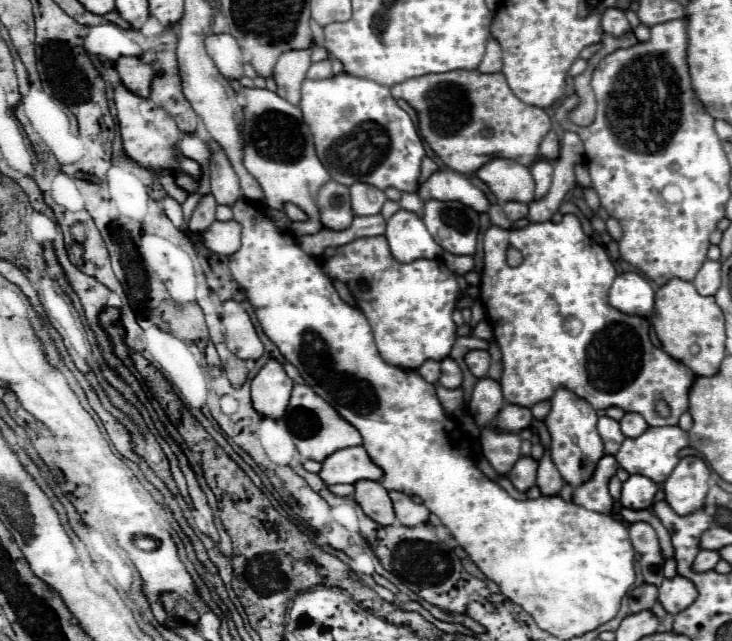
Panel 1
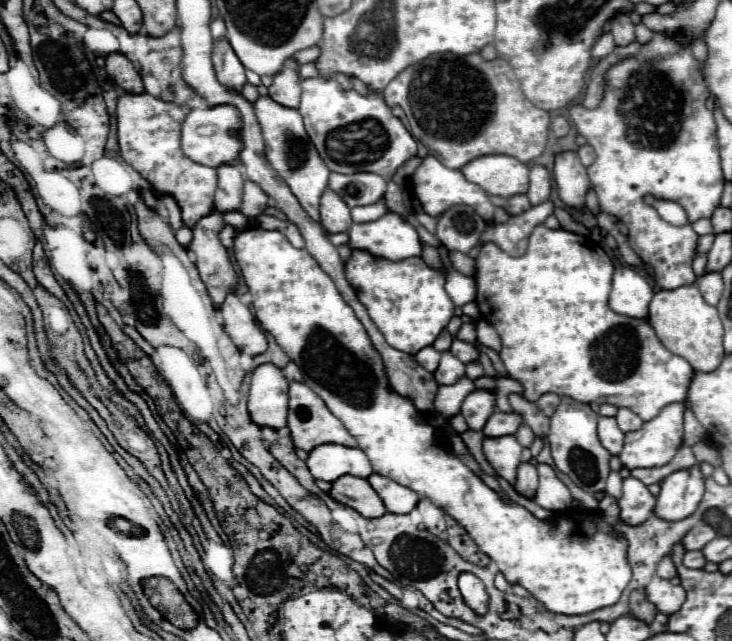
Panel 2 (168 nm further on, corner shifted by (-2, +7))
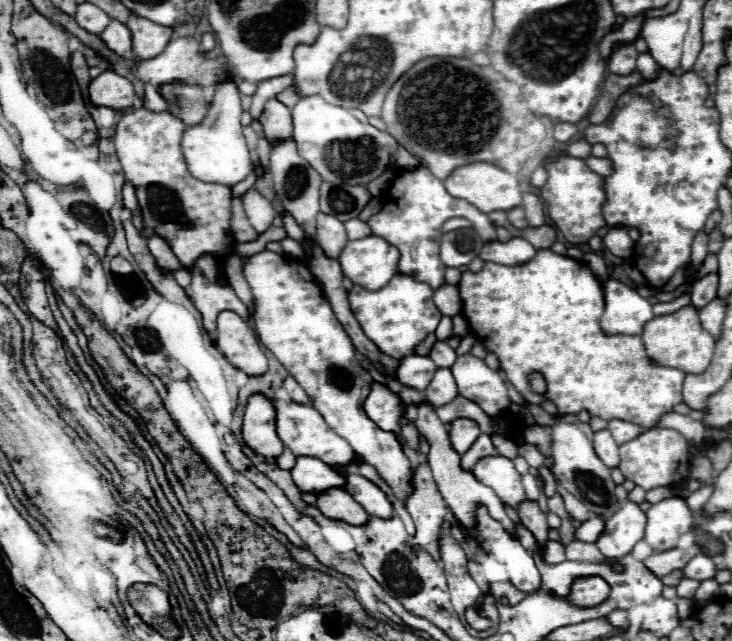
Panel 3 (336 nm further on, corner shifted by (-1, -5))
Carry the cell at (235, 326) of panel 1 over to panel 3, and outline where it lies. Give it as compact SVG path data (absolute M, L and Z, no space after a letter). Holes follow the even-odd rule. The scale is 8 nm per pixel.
M221 312L217 318L217 348L225 358L249 376L259 376L267 368L267 356L261 352L257 336L247 320L235 312Z

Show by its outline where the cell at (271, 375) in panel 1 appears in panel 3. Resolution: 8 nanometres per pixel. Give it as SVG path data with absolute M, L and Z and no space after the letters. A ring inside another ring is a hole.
M257 392L249 398L243 418L243 440L265 458L277 458L283 452L283 444L275 432L275 416L277 410L265 394Z

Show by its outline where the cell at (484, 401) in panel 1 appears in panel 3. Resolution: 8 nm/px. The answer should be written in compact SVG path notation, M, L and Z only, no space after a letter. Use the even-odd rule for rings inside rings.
M459 418L459 420L453 420L449 424L449 438L451 438L453 448L459 454L465 454L471 448L471 444L479 438L479 434L481 434L481 430L479 430L479 424L475 420Z

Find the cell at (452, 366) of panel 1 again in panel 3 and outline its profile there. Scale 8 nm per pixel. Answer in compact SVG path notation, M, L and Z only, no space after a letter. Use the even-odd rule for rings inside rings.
M439 368L439 370L435 372L429 388L425 390L427 400L429 400L435 408L451 402L457 394L459 394L459 392L457 392L457 382L455 382L455 378L453 378L453 374L451 374L449 368Z

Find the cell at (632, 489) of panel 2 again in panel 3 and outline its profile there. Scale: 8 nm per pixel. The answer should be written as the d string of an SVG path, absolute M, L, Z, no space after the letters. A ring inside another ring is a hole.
M627 500L609 520L605 532L597 540L597 548L607 558L621 558L645 536L647 516L637 502Z

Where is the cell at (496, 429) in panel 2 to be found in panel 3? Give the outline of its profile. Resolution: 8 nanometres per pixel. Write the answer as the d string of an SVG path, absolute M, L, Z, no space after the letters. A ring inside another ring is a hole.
M481 434L481 436L475 440L475 444L461 456L461 466L463 466L465 470L471 470L477 460L481 460L481 458L485 458L485 456L493 456L495 452L497 452L497 448L493 446L491 436Z

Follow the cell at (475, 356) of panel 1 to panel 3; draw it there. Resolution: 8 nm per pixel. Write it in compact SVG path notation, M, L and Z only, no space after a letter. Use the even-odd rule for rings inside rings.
M437 342L433 346L429 358L433 358L433 362L439 368L451 368L455 364L455 360L457 360L457 354L455 354L455 350L447 342Z

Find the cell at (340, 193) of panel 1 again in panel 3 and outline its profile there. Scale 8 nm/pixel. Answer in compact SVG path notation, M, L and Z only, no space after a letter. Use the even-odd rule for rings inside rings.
M319 214L317 216L317 234L315 234L315 242L323 248L323 252L329 258L339 258L341 250L347 244L347 232L341 220L337 220L335 216L329 214Z

